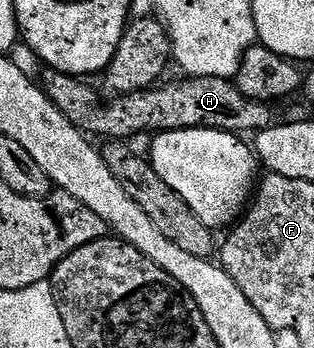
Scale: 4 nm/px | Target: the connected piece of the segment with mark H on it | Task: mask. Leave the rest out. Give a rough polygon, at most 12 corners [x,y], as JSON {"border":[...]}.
{"border":[[46,68],[72,126],[114,142],[137,132],[257,134],[273,107],[233,79],[174,80],[107,104],[85,79]]}

